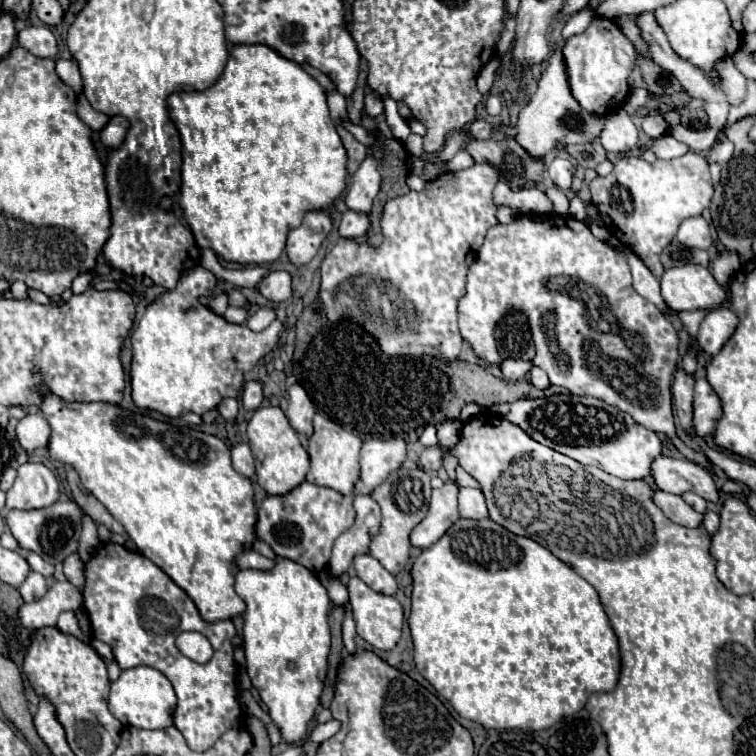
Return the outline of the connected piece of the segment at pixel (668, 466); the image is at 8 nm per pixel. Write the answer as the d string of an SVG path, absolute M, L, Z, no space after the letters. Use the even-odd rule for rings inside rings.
M665 455L657 457L651 467L655 485L661 491L673 495L683 495L685 491L691 491L715 505L719 503L719 489L713 481L713 475L705 467L693 461L671 459Z

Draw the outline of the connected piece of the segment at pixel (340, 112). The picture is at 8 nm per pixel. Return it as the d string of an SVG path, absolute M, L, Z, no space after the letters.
M333 91L327 95L327 103L329 103L329 111L333 119L341 119L341 121L349 121L349 115L345 111L345 97L339 91Z

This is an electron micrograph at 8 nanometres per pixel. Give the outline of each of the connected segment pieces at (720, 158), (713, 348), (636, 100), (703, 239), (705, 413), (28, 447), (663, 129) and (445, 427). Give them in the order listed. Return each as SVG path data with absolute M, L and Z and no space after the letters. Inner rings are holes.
M725 141L725 143L721 143L721 145L715 145L715 147L709 151L707 161L709 161L709 163L713 163L713 161L725 163L725 161L729 161L729 157L733 157L733 143L731 143L731 141Z
M713 309L701 323L699 333L697 333L697 341L703 347L703 351L715 355L725 343L727 339L733 335L735 327L737 327L739 319L731 309Z
M633 89L633 91L629 93L629 97L625 99L623 109L625 109L627 113L633 113L635 109L639 109L641 105L647 103L647 97L649 97L649 91L645 91L645 89Z
M699 215L699 217L689 217L681 223L677 231L679 243L685 247L697 247L697 249L709 249L713 245L711 237L711 227L709 223Z
M707 379L695 381L695 397L693 397L693 435L705 437L715 431L717 421L721 419L721 403Z
M37 411L27 413L17 423L17 441L21 443L21 447L27 453L33 453L39 447L47 447L49 445L49 437L51 437L49 423Z
M645 117L643 119L643 131L651 137L661 137L667 133L667 129L669 129L669 125L663 117Z
M448 420L441 423L437 428L437 437L441 445L446 448L454 447L461 436L462 423Z

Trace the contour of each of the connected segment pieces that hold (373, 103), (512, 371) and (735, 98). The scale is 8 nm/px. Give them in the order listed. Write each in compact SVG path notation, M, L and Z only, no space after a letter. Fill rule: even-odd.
M375 93L365 95L365 113L371 117L377 117L383 113L383 99Z
M505 359L501 363L501 371L503 371L505 379L509 379L509 381L523 379L531 371L531 367L533 367L533 363L525 361L525 359Z
M721 59L715 63L715 69L721 75L721 87L729 99L731 105L739 105L745 99L747 93L747 79L735 69L731 59Z

